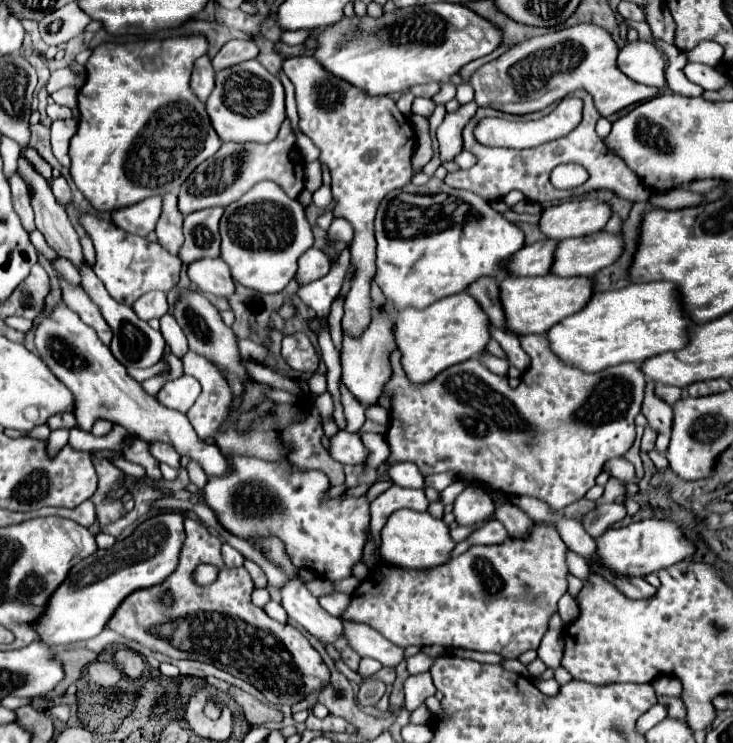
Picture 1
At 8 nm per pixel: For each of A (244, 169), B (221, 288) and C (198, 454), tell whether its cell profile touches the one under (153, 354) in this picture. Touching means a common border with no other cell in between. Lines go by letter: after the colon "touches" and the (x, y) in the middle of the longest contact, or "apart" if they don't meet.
A: apart
B: apart
C: touches (116, 358)

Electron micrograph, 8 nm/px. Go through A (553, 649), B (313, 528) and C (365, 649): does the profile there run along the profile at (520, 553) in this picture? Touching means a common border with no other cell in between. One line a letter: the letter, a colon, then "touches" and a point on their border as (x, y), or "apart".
A: touches (541, 639)
B: touches (370, 517)
C: touches (376, 631)

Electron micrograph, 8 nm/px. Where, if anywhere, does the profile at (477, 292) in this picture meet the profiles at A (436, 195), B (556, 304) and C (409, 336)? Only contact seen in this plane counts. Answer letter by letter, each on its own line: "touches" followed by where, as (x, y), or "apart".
A: touches (480, 278)
B: touches (503, 308)
C: touches (480, 306)

